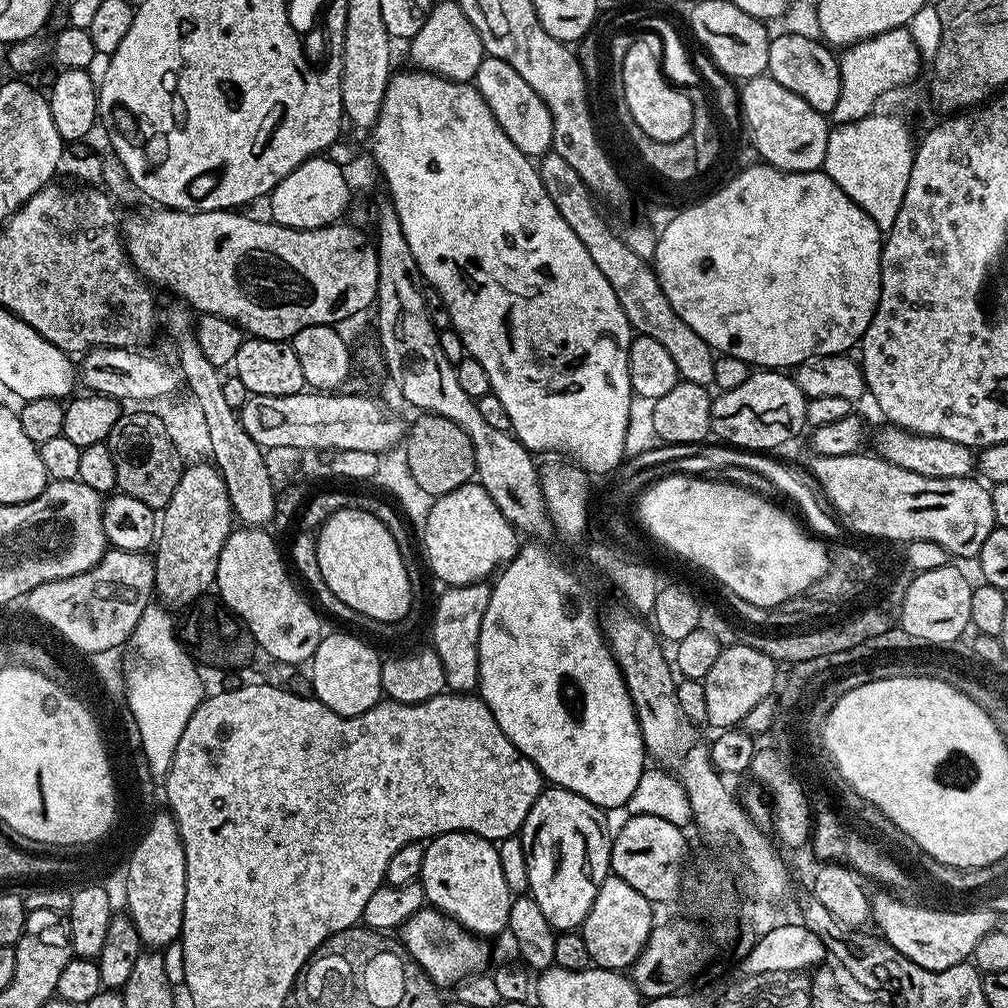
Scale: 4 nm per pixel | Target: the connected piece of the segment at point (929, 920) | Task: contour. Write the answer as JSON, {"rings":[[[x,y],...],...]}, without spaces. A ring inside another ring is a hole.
{"rings":[[[880,890],[877,896],[873,895],[870,900],[871,919],[874,924],[876,920],[880,927],[879,935],[892,944],[894,950],[926,970],[946,970],[965,963],[980,939],[997,927],[997,913],[987,907],[976,908],[973,912],[943,912],[940,908],[903,904],[895,898],[884,890]]]}

